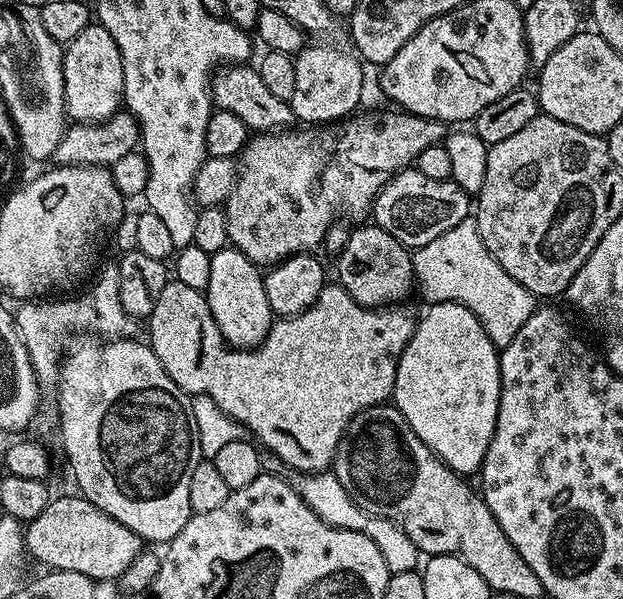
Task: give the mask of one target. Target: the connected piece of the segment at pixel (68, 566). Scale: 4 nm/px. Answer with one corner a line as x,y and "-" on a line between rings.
72,495
50,499
43,514
28,521
24,529
25,552
33,555
39,563
46,564
44,567
49,570
71,570
95,582
120,581
123,570
127,570
127,566
131,566
143,551
143,541
127,530
123,522
115,522
115,518
103,514
99,506
84,496

